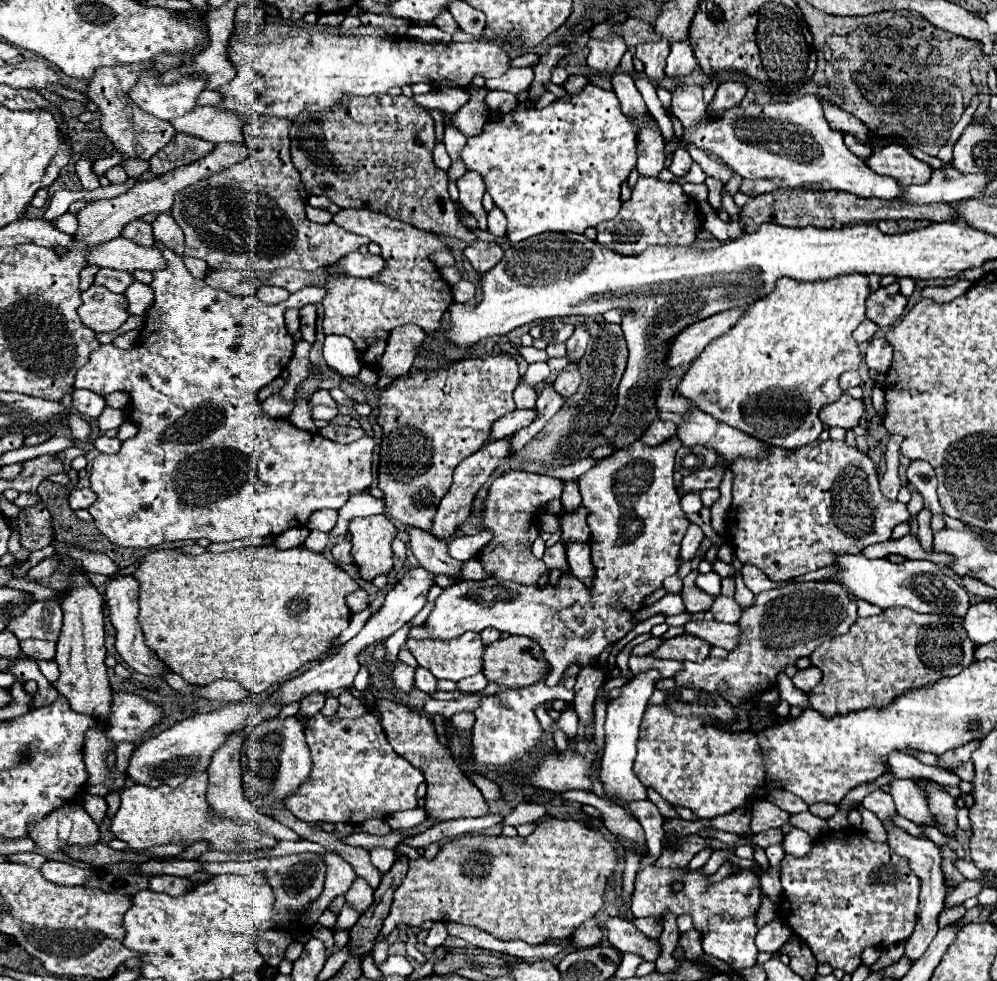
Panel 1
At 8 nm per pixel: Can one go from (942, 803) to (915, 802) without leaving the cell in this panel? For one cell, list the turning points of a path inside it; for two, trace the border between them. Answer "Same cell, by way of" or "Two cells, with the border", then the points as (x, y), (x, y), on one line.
Two cells, with the border (916, 781), (916, 784), (925, 792), (931, 815), (937, 822), (937, 825)

